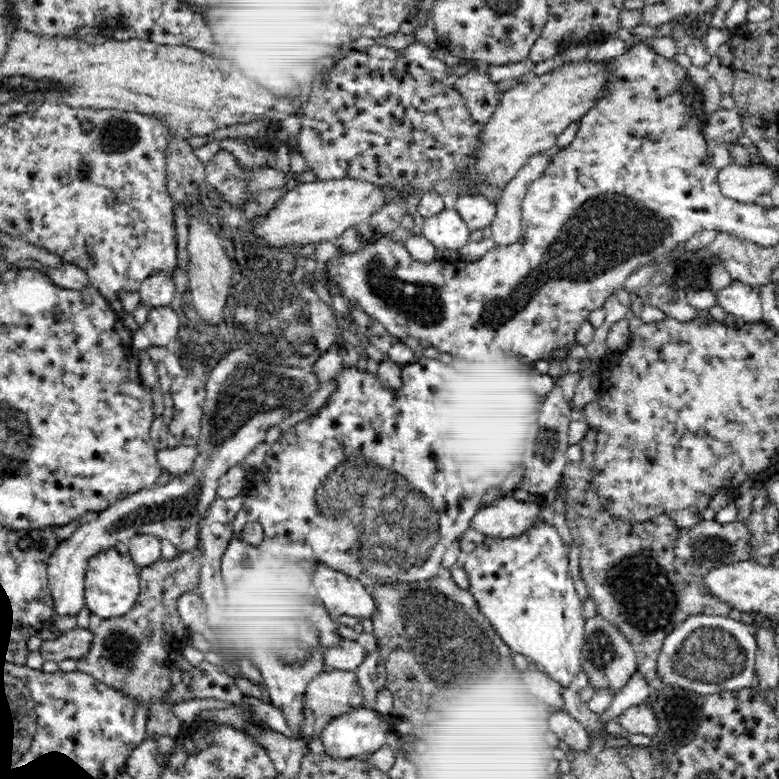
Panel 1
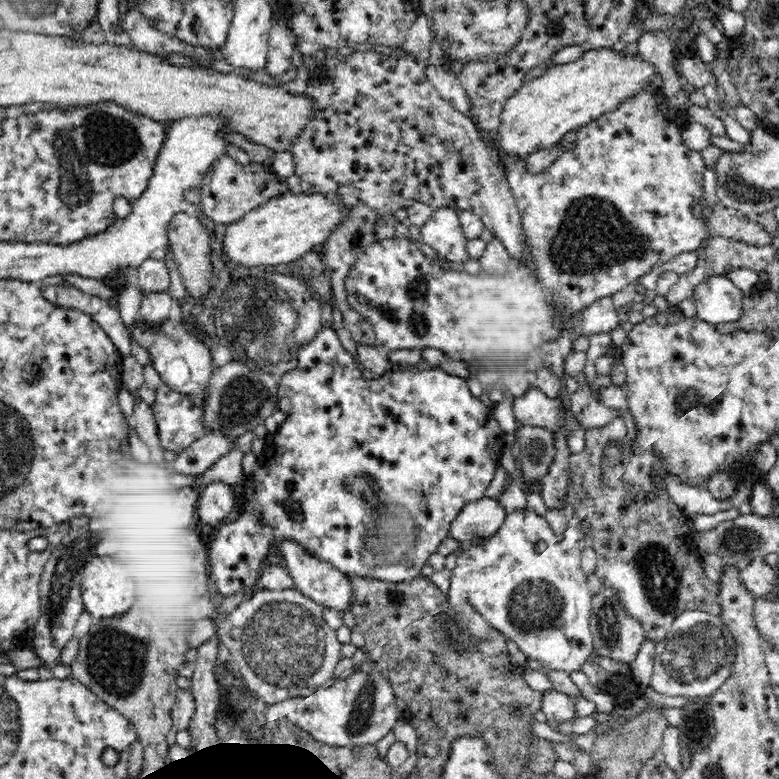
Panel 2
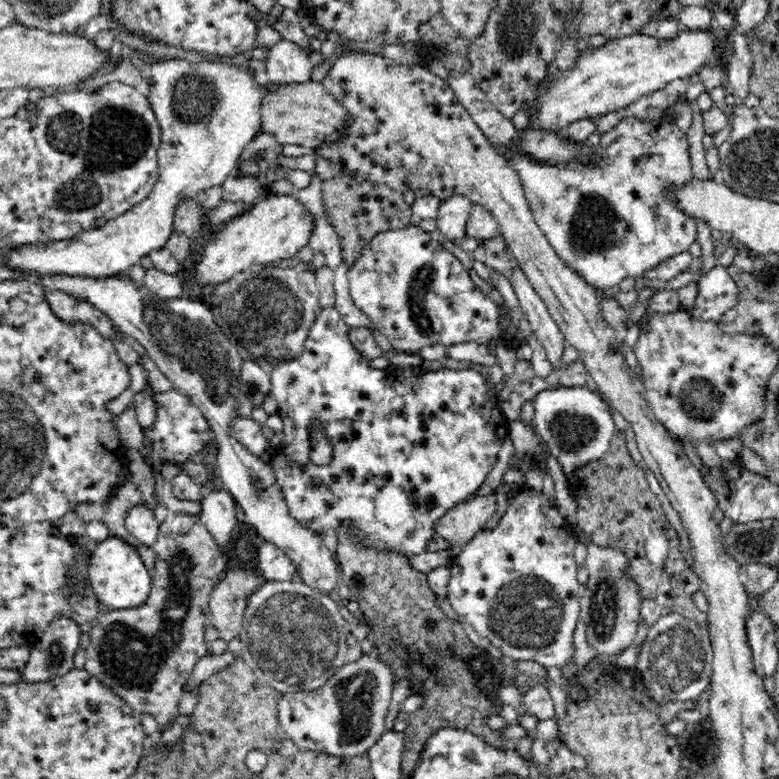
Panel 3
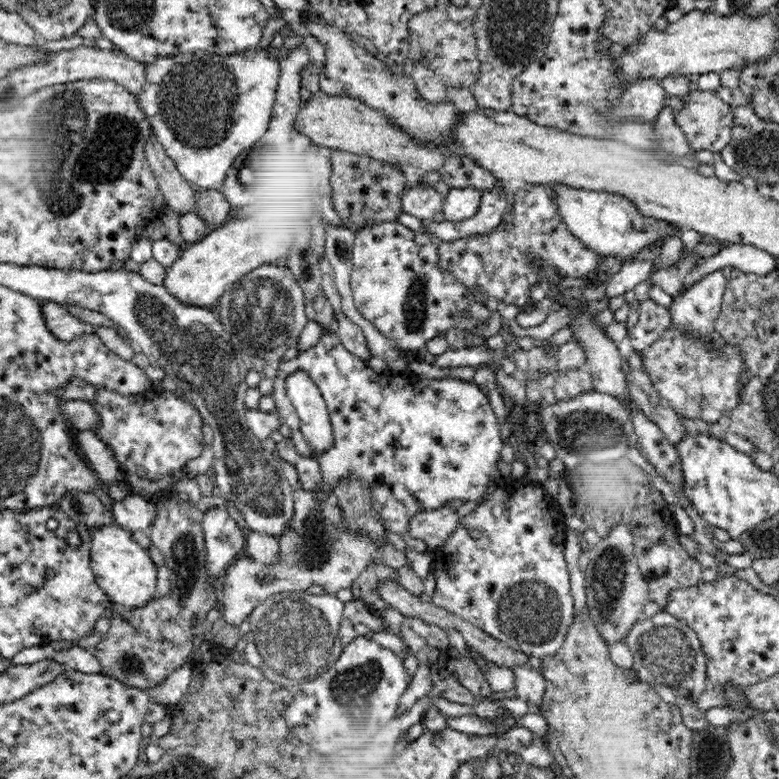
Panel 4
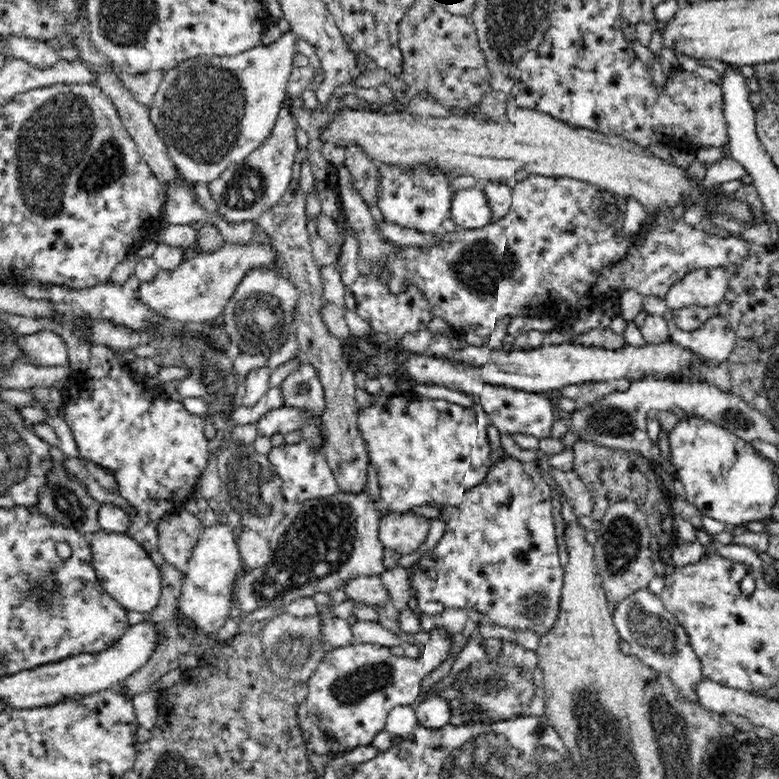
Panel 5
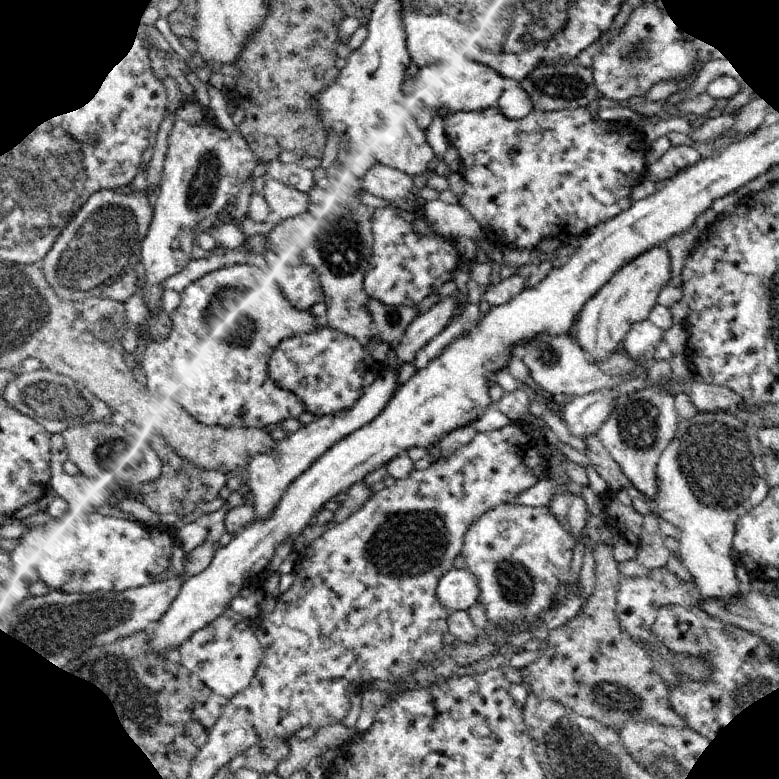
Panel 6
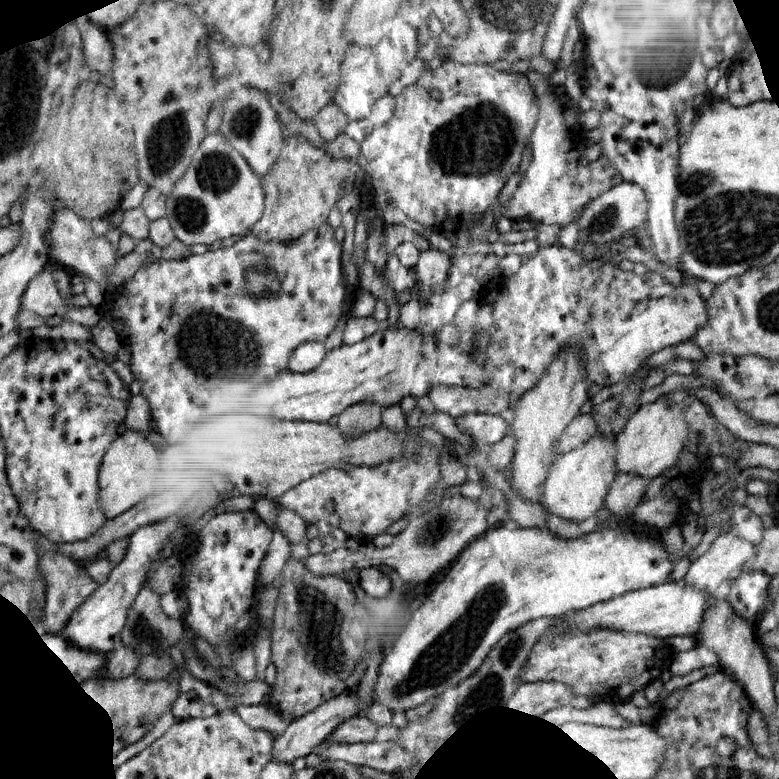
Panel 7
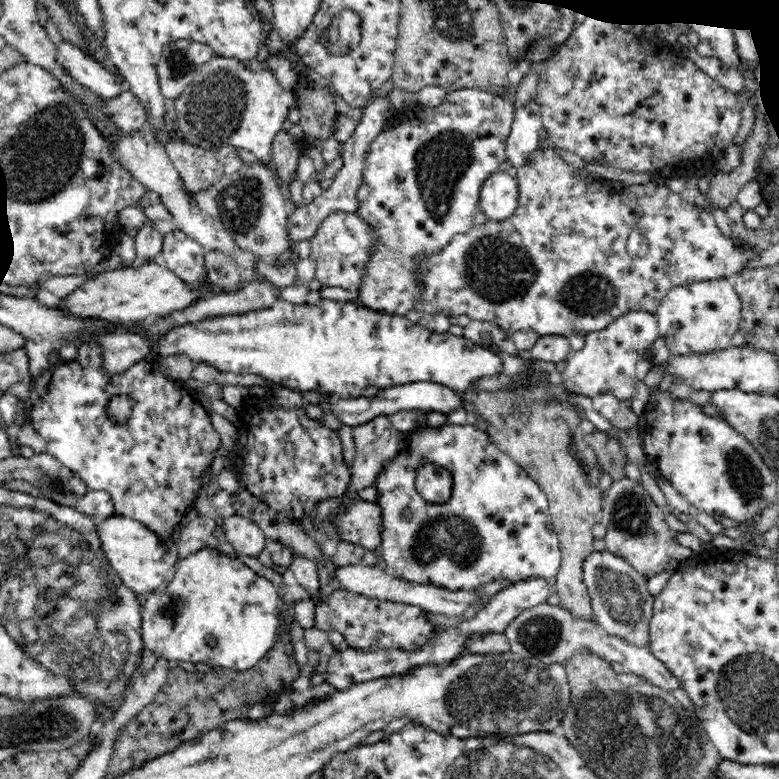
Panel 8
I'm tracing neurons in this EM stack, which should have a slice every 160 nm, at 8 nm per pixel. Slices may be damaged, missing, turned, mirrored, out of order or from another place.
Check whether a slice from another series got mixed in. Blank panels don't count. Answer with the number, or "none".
7

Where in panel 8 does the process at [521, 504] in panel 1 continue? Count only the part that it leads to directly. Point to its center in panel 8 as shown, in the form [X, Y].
[363, 524]

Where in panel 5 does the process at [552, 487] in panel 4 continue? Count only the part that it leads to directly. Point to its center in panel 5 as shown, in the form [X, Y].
[619, 422]

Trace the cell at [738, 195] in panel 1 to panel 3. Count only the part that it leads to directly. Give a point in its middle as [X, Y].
[770, 160]

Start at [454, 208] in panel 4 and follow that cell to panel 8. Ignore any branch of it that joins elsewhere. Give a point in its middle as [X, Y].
[499, 198]

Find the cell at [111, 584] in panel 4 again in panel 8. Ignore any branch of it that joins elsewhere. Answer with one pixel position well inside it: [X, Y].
[141, 557]

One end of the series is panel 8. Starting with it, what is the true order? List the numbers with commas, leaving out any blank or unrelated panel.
8, 6, 5, 4, 3, 2, 1

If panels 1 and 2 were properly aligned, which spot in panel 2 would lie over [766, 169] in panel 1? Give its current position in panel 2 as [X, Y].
[758, 175]

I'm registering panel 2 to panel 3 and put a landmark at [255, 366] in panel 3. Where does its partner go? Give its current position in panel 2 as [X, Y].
[247, 372]

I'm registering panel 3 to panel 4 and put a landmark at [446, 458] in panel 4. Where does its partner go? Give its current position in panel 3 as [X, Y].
[446, 458]

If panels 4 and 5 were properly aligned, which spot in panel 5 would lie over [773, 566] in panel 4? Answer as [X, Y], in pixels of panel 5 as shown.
[774, 558]

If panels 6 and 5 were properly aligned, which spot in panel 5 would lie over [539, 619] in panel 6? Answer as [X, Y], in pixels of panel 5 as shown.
[447, 129]

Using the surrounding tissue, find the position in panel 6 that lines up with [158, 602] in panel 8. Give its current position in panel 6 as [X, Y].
[403, 79]

